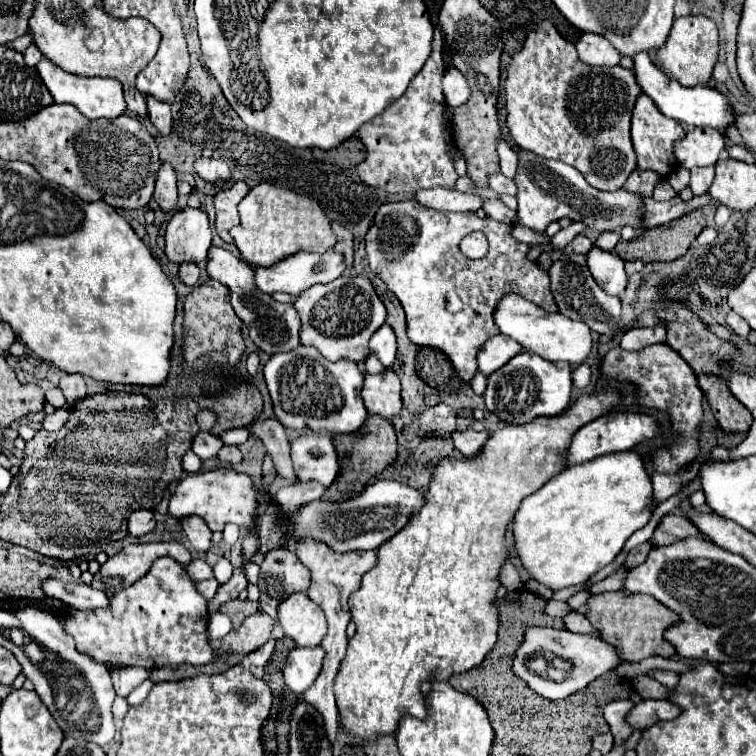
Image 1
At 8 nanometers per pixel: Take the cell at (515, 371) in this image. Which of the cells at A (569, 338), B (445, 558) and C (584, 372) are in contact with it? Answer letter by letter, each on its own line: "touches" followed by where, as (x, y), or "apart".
A: touches (547, 359)
B: touches (536, 417)
C: touches (572, 376)

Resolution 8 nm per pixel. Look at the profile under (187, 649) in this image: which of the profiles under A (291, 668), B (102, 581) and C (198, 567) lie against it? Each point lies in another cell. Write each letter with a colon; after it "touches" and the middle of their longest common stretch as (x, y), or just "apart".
A: apart
B: touches (148, 572)
C: touches (188, 574)

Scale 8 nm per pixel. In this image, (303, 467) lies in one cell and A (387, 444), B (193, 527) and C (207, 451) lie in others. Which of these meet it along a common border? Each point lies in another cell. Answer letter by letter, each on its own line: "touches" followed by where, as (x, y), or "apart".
A: touches (337, 460)
B: apart
C: apart

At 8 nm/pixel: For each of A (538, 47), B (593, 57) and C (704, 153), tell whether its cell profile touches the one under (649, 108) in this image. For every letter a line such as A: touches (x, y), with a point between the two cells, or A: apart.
A: touches (630, 130)
B: apart
C: touches (674, 150)

